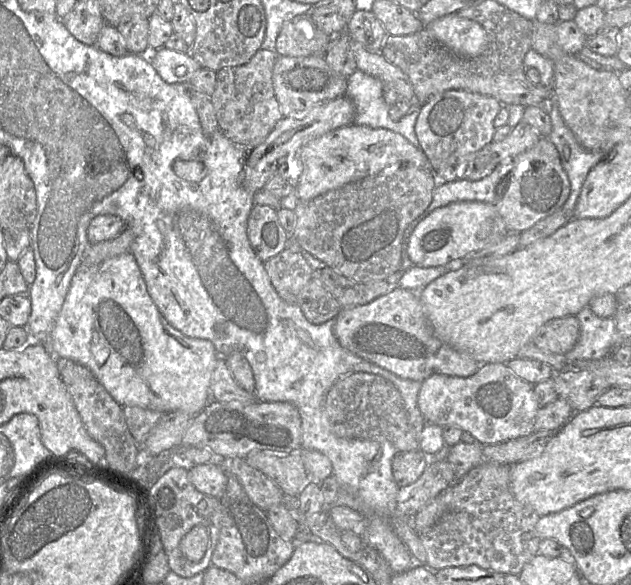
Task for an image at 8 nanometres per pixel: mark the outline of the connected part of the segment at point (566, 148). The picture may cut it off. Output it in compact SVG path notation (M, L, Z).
M554 99L545 100L545 111L552 123L547 137L555 145L570 181L570 195L560 210L573 213L588 173L605 157L606 152L584 148L577 141L564 123Z

